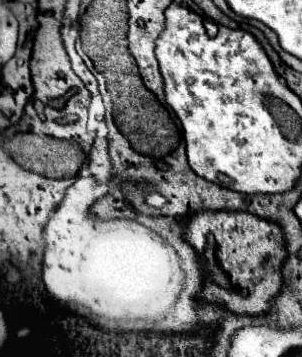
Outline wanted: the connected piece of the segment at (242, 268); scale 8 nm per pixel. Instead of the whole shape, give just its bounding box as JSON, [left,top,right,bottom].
[186,211,286,315]

